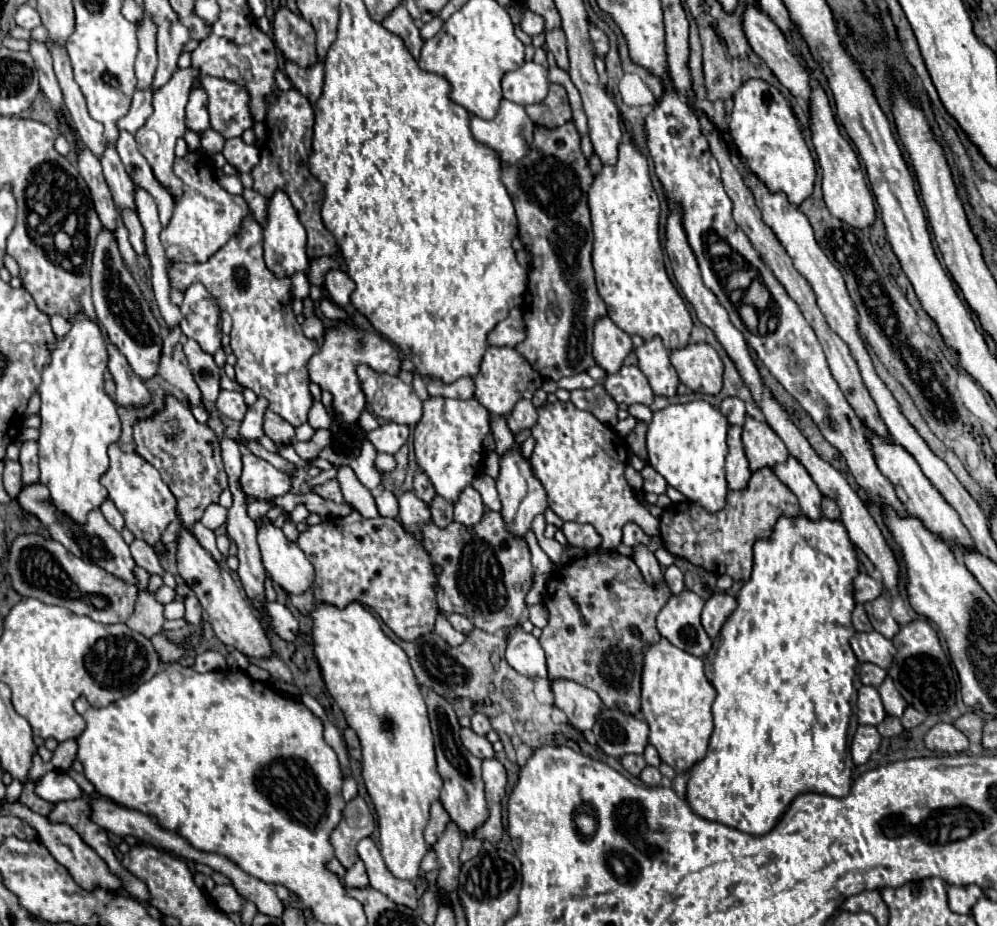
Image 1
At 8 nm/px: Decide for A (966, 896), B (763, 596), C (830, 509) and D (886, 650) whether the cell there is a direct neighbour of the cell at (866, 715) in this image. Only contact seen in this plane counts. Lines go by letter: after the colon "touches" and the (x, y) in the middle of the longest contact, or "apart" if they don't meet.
A: apart
B: touches (856, 702)
C: apart
D: apart

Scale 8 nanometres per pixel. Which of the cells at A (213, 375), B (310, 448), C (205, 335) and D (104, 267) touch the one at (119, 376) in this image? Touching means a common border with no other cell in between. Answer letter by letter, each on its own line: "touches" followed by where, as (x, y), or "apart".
A: apart
B: apart
C: apart
D: touches (126, 360)

